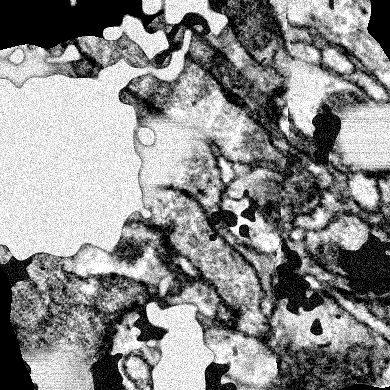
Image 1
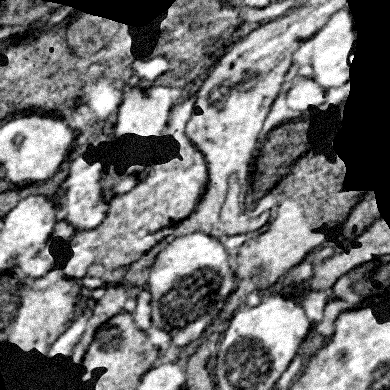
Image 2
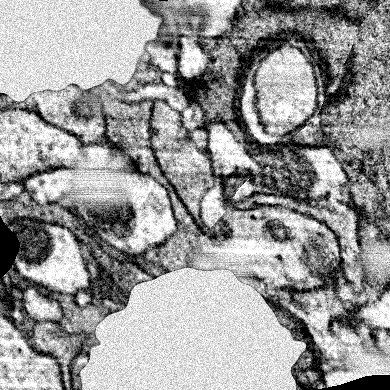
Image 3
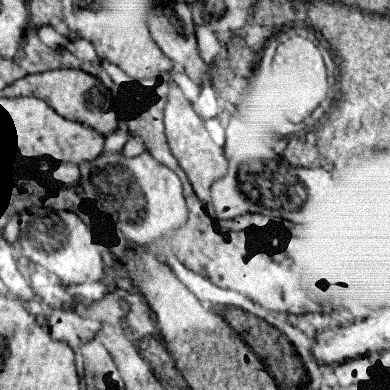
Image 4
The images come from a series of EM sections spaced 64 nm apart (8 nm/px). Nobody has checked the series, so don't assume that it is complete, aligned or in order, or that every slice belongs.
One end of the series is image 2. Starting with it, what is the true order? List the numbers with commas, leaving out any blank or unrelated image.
2, 1, 4, 3

